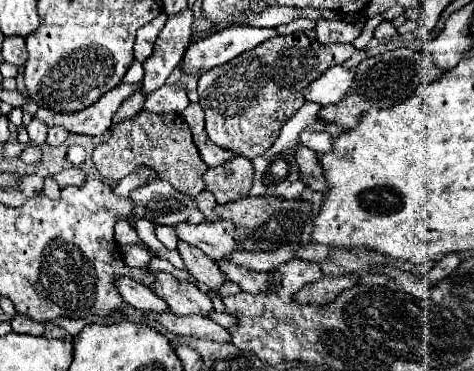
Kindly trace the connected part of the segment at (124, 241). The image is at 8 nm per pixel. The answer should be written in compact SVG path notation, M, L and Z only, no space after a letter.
M119 219L119 221L115 223L115 241L117 241L119 245L129 245L129 243L141 245L141 243L143 243L127 219Z

